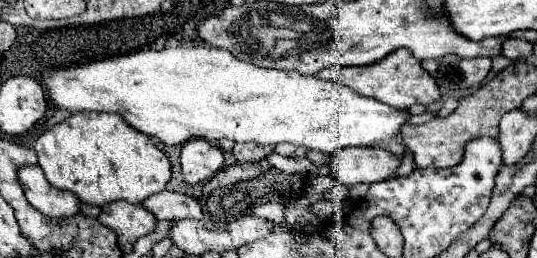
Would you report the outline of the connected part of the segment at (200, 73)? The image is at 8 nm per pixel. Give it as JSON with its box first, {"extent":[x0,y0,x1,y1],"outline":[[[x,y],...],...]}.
{"extent":[42,45,408,155],"outline":[[[206,45],[164,47],[160,51],[144,49],[130,55],[48,69],[42,75],[42,85],[46,87],[54,109],[68,113],[118,113],[132,129],[148,137],[158,137],[166,145],[182,145],[198,137],[210,143],[216,143],[220,139],[232,139],[236,143],[252,141],[260,145],[276,145],[288,141],[306,149],[318,149],[326,155],[332,155],[342,147],[378,145],[380,141],[388,141],[398,135],[400,127],[408,121],[408,111],[388,107],[376,99],[360,97],[356,91],[340,87],[332,81],[306,77],[298,71],[258,67],[254,63],[236,59],[226,49],[214,49]]]}

